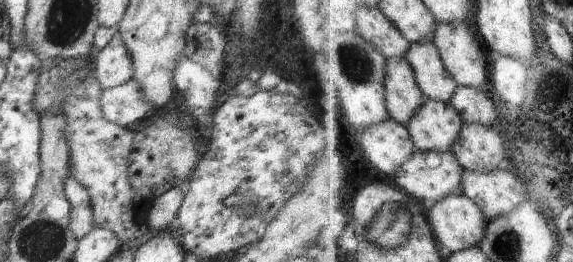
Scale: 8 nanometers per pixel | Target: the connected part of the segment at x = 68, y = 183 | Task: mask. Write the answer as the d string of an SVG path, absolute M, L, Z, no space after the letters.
M73 176L65 180L64 192L71 206L69 229L75 239L83 239L87 233L96 227L89 193L83 185L77 183L77 179Z

